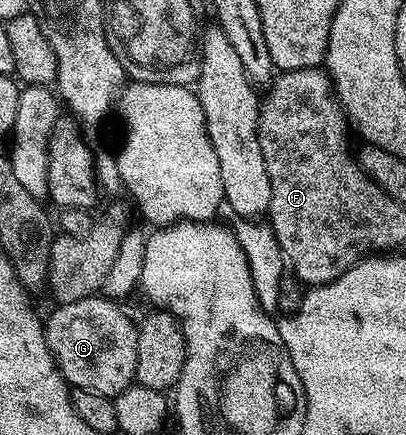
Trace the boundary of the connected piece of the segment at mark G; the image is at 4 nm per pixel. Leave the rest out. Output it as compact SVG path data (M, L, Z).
M98 293L74 303L54 306L44 320L45 340L70 388L116 397L134 386L137 364L137 327L114 300Z

